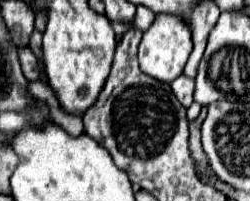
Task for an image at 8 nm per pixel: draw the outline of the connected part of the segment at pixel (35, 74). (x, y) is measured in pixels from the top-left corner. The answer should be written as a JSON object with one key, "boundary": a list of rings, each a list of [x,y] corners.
{"boundary":[[[29,47],[19,49],[19,59],[21,59],[21,67],[23,67],[23,75],[29,81],[41,81],[41,67],[37,57],[31,53]]]}

